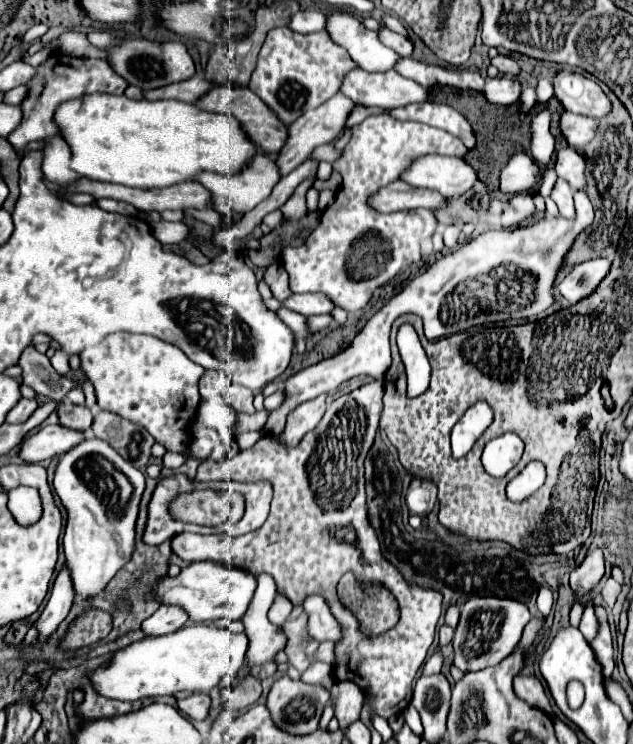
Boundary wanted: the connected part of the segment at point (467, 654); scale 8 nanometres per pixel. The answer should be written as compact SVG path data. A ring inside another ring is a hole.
M471 598L461 608L461 620L455 628L453 650L455 650L455 666L461 672L477 672L489 666L497 666L503 658L507 658L521 640L525 624L531 620L531 614L525 604L505 598Z

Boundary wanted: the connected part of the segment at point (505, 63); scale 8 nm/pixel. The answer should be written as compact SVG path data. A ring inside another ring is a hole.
M499 54L499 56L495 56L495 58L491 60L491 64L497 66L501 74L509 74L509 76L513 76L513 78L517 78L517 76L521 74L519 64L517 64L511 56L501 56L501 54Z

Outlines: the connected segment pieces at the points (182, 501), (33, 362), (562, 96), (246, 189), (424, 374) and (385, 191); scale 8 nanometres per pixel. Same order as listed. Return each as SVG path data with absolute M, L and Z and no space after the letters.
M195 490L191 494L181 494L173 502L173 516L183 522L209 524L217 526L223 522L237 524L243 516L243 498L241 494L221 494L213 490Z
M27 346L21 354L19 366L23 368L23 382L27 386L31 386L37 394L43 394L51 400L63 400L65 394L79 386L85 392L87 398L87 408L91 408L95 404L95 390L93 384L89 380L71 380L65 376L59 376L49 358L45 354L39 353L33 346Z
M557 70L553 76L553 90L555 98L567 112L599 118L611 110L609 100L601 88L579 72Z
M257 154L253 156L253 162L249 162L241 172L237 174L217 174L217 172L199 172L193 176L195 182L199 182L203 188L207 188L211 192L209 198L209 208L221 210L221 202L225 202L225 206L233 212L245 214L249 210L253 210L259 202L263 202L273 186L279 182L279 174L277 174L277 166L273 166L273 158L265 156L265 154Z
M403 324L399 328L397 346L407 370L407 396L415 398L427 390L431 380L431 366L427 354L417 338L417 332L409 324Z
M395 180L389 186L383 186L377 192L373 192L367 204L377 212L387 214L387 212L399 212L409 208L437 208L445 204L445 198L437 192L421 190L401 180Z

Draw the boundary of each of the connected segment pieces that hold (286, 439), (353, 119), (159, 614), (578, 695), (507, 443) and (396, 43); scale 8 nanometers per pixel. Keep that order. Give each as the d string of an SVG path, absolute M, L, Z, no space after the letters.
M317 396L315 400L303 402L301 406L297 406L297 410L293 410L293 414L289 414L287 426L279 436L283 446L287 446L287 448L297 446L301 442L301 438L319 424L319 420L323 418L323 414L327 410L325 400L327 400L327 396Z
M357 106L357 108L351 110L351 114L349 114L349 118L347 118L347 128L359 124L359 122L361 122L365 116L369 116L369 114L383 114L383 112L385 112L385 110L379 110L379 108L363 108L363 106Z
M161 606L151 618L143 620L141 630L145 636L165 636L165 634L173 634L175 630L183 628L187 624L189 616L185 614L185 610L177 608L177 606Z
M573 680L573 682L567 686L567 698L569 698L569 702L571 702L571 708L573 708L573 710L577 710L577 708L583 704L585 692L583 692L581 682Z
M507 432L491 442L487 442L485 450L483 450L483 466L485 472L491 476L505 476L513 466L519 464L523 454L523 442L517 434Z
M385 26L379 28L379 40L381 40L387 48L395 50L397 54L401 54L401 56L411 56L413 46L411 46L409 38L405 38L405 36L397 34L397 32L391 32L391 30L385 28Z

